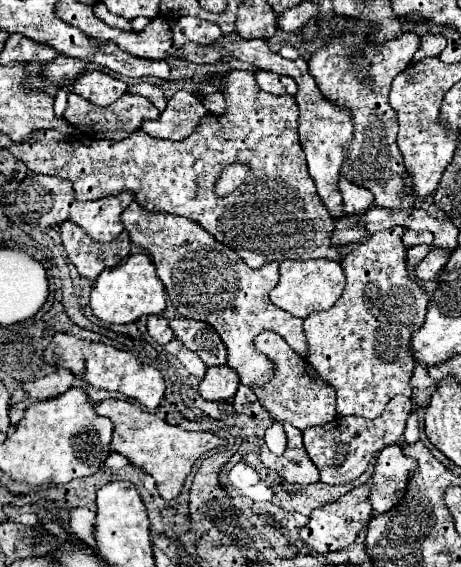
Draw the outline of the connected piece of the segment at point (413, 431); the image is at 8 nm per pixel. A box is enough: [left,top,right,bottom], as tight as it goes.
[406,410,420,444]

